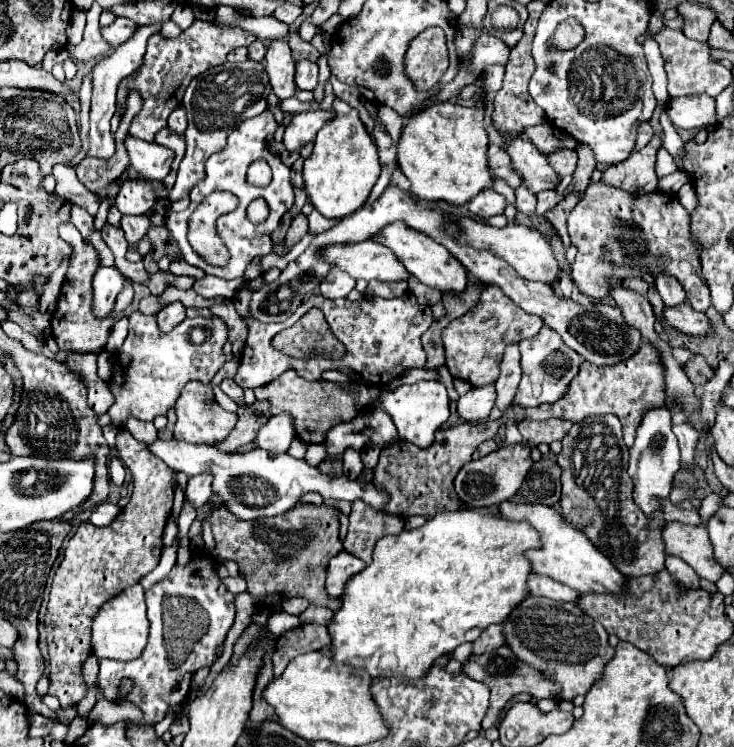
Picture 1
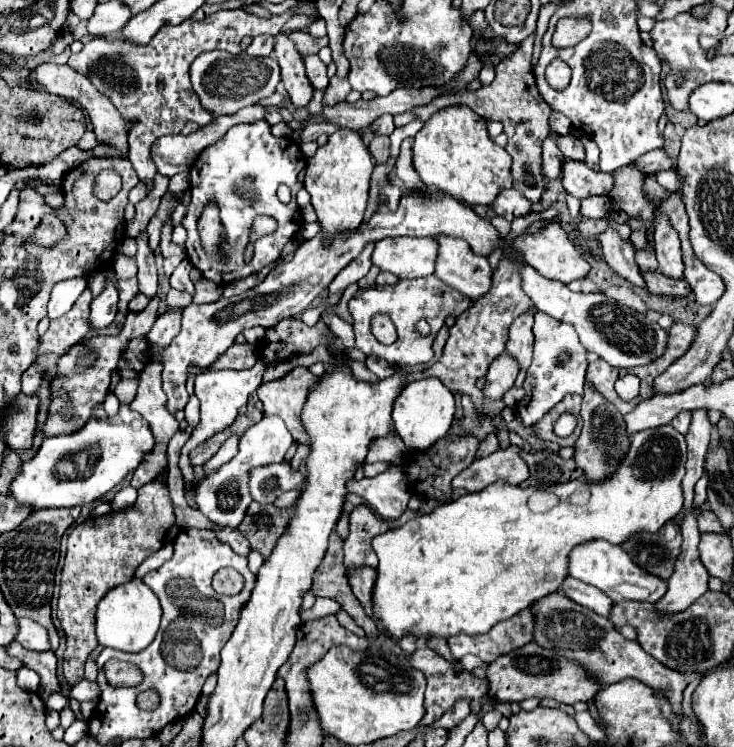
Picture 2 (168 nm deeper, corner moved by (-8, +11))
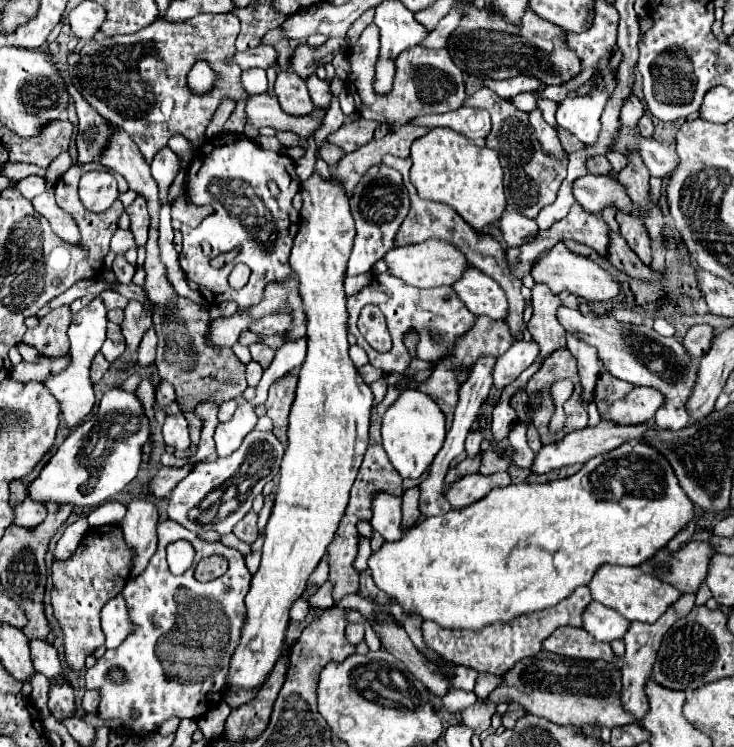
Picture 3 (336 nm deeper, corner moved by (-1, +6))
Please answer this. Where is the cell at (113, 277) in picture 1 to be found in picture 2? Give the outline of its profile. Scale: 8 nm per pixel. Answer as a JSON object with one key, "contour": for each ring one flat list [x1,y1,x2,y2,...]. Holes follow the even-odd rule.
{"contour":[[109,281,107,289,91,301,91,315,89,315,89,327,91,329,105,329,113,323,113,317,115,317,115,311,117,311,117,289,115,285]]}

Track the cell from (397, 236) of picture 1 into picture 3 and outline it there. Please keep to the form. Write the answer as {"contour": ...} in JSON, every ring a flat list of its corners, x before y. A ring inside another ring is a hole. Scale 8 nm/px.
{"contour":[[466,266,466,274,454,282,454,292,464,302,464,306,476,316,486,314,490,318,506,318,506,296,504,290,476,266]]}

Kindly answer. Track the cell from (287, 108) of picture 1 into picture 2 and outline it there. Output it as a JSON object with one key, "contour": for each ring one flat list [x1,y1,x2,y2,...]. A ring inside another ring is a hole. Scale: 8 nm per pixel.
{"contour":[[251,105,251,107,245,107,241,111,237,111,235,115,229,115,229,117,217,117,217,121,197,129,195,133,191,135,173,135,173,137,161,137,161,141,157,141,157,145,153,145,153,161,157,165,157,171,163,175,163,177,173,177,177,173,183,173,183,171,189,171,193,167,193,161,199,157,199,153,217,143,231,127,235,125,241,125,241,123,255,123,255,121,261,121,265,117,265,107,263,105]]}

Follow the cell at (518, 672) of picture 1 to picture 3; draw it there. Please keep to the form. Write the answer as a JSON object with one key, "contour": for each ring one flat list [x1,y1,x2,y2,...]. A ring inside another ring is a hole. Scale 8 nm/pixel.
{"contour":[[538,652,536,656,522,658,502,676,502,686,498,686,488,700,516,702,524,706,530,714,542,716,554,724,604,724,608,728,624,726,634,722,634,716,622,710,620,704,620,670,604,660,574,660,558,656,552,652]]}

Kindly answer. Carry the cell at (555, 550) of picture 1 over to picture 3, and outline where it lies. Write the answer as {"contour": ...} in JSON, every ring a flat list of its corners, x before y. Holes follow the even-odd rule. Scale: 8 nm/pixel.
{"contour":[[600,566,598,574,594,574,594,578,588,582,588,588,594,600,616,610,630,622,632,620,656,622,666,612,666,608,680,596,680,592,674,586,664,584,650,574,644,574,638,568,626,568,626,566]]}

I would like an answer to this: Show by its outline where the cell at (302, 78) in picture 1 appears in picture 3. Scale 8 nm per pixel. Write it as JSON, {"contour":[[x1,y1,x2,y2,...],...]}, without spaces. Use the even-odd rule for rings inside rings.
{"contour":[[310,74,310,78,306,78,306,86,316,108,330,106,330,84,326,80,320,80,316,74]]}

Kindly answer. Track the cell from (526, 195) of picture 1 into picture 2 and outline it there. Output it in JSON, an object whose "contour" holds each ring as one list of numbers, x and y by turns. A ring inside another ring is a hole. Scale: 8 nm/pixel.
{"contour":[[547,137,543,141,543,169,545,169,545,179,547,181,561,179,563,163,565,163,565,157,563,153,559,151,557,143,555,143,555,137]]}

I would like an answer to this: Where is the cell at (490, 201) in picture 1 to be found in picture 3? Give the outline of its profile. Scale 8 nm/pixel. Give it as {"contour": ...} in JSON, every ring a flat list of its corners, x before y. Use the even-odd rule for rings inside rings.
{"contour":[[506,210,506,214,502,214,502,218,498,220,498,226,508,246,520,246,538,232,536,222,526,218,524,214,516,214,516,210]]}

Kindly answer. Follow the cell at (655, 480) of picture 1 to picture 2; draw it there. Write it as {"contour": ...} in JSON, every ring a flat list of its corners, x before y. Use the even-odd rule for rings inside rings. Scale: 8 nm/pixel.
{"contour":[[663,425,663,427,655,427,655,429,647,429,641,433,635,433,631,437,631,445,627,455,623,457,621,465,615,469,615,473,611,473,607,479,603,479,601,483,595,481,587,481,585,477,579,477,577,481,569,481,569,483,559,483,559,485,551,485,551,487,543,487,543,491,551,493,557,497,557,503,553,507,549,507,547,511,531,511,529,507,529,497,533,495,533,491,537,491,539,487,519,487,519,485,511,485,507,481,497,481,493,485,489,485,487,489,479,491,479,493,467,493,461,495,459,499,447,503,447,505,439,505,437,509,433,509,427,515,417,515,415,519,407,521,403,527,387,531,379,537,373,539,373,547,375,553,379,557,379,567,377,567,377,583,373,589,373,611,377,615,379,621,383,621,383,625,387,627,389,635,393,639,401,639,403,635,417,635,417,637,451,637,457,633,467,633,467,635,477,635,477,633,485,633,489,631,495,623,513,617,515,613,527,609,533,605,533,601,547,597,555,591,561,589,563,581,569,575,569,553,573,547,593,541,593,539,603,539,609,541,611,545,621,545,625,541,629,541,631,537,635,537,637,533,645,531,645,533,657,533,667,521,675,519,681,509,683,509,683,491,681,491,681,479,685,475,685,453,687,453,687,445,685,445,685,437,681,433,677,433,671,425]]}

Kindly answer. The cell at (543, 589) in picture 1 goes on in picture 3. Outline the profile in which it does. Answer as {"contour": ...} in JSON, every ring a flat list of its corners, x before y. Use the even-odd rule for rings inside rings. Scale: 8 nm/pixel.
{"contour":[[592,600,590,606,582,612,582,626,600,642,612,642,622,638,628,630,628,620,622,618,616,610,602,606,600,602]]}

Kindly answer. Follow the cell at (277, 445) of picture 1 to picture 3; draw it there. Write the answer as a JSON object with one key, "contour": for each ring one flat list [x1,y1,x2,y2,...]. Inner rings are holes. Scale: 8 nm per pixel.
{"contour":[[252,430,234,454,210,462,198,462,192,468,192,472,170,494,168,518,196,534,202,530,230,534,240,518,252,508,254,496,260,494,264,484,278,474,282,456,284,446,272,432]]}

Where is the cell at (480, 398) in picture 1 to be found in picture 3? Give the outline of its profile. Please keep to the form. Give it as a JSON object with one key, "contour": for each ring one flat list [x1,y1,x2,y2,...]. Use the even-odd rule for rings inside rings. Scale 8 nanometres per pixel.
{"contour":[[514,342,502,356,496,358,496,364,494,364,494,372,492,372,492,378,494,378,494,388,496,390,504,390,508,384,512,384,518,374,528,368,538,356,538,346,536,342]]}

